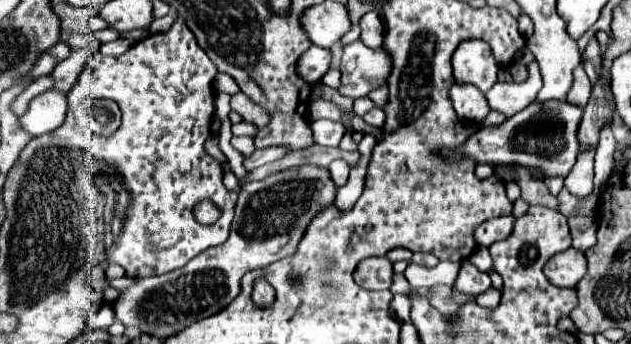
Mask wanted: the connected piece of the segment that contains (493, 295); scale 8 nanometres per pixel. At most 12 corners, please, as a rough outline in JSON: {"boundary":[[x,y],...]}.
{"boundary":[[494,287],[476,297],[476,303],[486,309],[496,309],[500,293]]}

